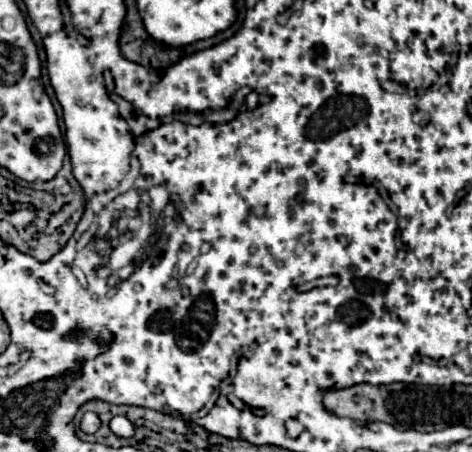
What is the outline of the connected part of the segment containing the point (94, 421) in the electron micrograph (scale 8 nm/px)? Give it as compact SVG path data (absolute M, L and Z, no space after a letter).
M86 412L84 418L82 418L80 428L82 428L86 434L92 434L92 432L96 432L96 430L100 428L100 418L98 418L96 414L92 414L92 412Z

